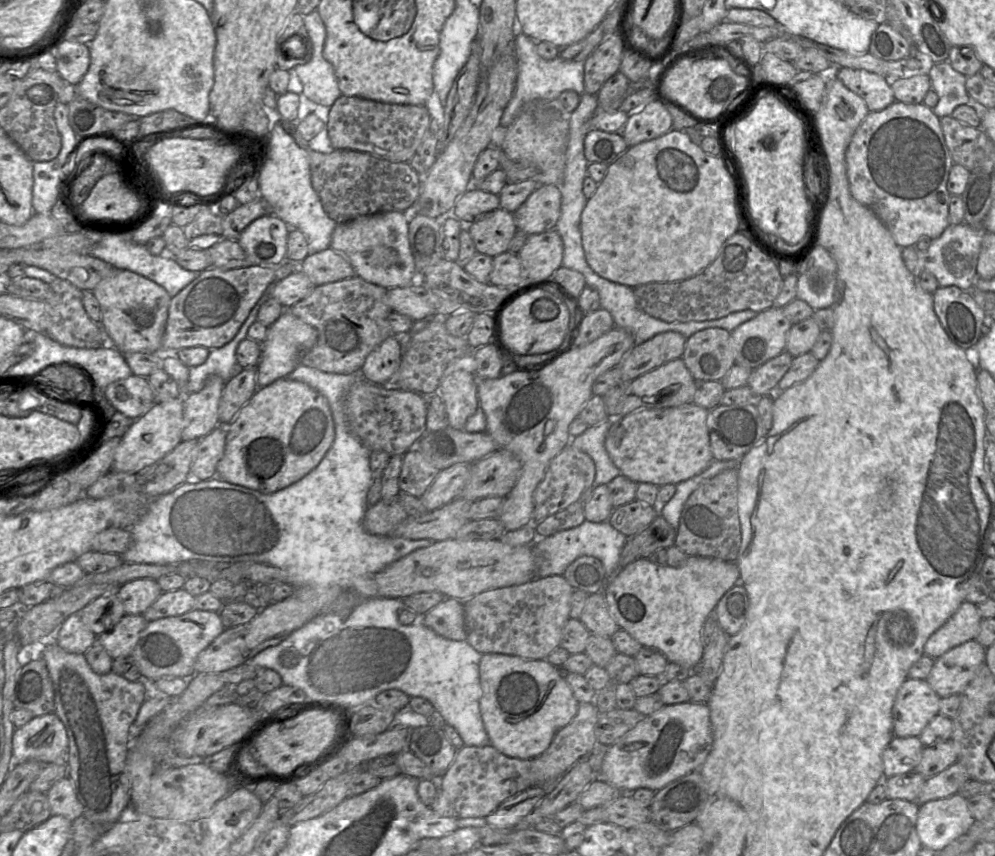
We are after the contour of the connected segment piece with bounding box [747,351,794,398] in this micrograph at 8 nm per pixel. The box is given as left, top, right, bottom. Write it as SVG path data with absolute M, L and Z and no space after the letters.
M784 351L752 371L747 385L757 398L771 395L776 391L793 358L789 352Z

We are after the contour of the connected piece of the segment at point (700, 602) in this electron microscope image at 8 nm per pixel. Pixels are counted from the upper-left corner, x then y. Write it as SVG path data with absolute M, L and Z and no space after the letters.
M688 556L686 563L680 567L656 564L648 558L638 558L608 582L602 593L611 616L621 629L627 631L644 647L663 653L669 662L693 670L698 667L706 647L702 638L702 628L707 618L714 615L721 598L735 586L739 577L740 569L736 562L711 557Z

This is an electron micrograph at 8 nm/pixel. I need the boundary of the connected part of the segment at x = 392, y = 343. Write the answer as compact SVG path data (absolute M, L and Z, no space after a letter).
M397 336L386 338L366 357L360 369L367 381L384 385L396 373L401 362L401 346Z

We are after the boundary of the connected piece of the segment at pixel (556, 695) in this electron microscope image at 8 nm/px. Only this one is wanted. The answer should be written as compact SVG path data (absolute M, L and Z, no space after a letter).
M500 653L483 654L479 664L481 698L480 713L490 745L502 754L517 759L533 759L545 752L554 735L568 725L579 709L579 701L564 677L561 668L546 659L525 659Z

